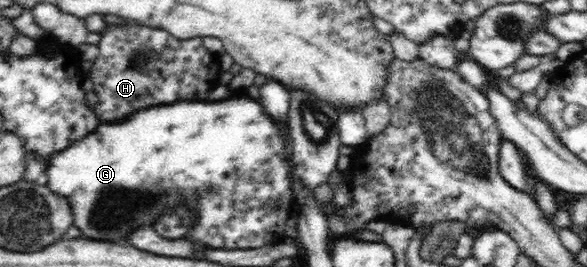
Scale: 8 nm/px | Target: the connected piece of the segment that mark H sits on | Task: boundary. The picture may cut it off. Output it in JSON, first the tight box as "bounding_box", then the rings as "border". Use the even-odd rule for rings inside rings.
{"bounding_box":[87,24,222,122],"border":[[[140,24],[128,28],[108,26],[101,35],[97,45],[100,54],[87,73],[98,96],[94,110],[99,122],[120,122],[128,118],[128,114],[156,104],[172,104],[180,100],[202,102],[215,88],[214,84],[218,84],[216,76],[222,73],[218,58],[222,56],[208,51],[200,37],[182,41],[168,36],[164,30]],[[182,64],[186,64],[186,74],[182,72]]]}

